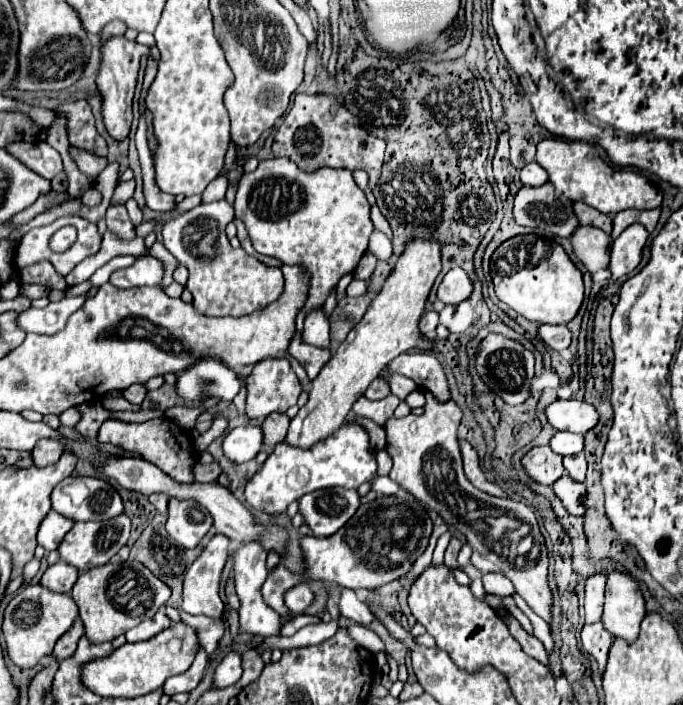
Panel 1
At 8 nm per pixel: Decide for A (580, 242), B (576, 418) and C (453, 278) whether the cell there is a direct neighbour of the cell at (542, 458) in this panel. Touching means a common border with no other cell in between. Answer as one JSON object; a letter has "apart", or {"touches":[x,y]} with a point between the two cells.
{"A":"apart","B":"apart","C":"apart"}

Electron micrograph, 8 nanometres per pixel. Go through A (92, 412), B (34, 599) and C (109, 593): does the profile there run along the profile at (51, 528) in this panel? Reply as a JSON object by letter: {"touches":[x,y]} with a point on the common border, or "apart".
{"A":"apart","B":"apart","C":"apart"}

